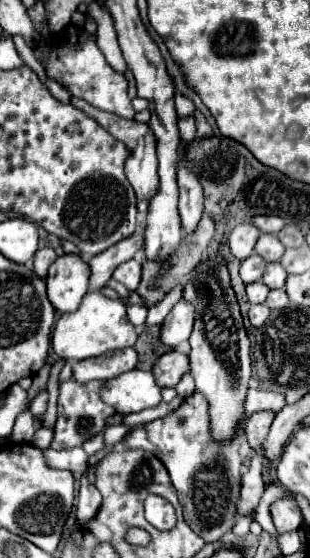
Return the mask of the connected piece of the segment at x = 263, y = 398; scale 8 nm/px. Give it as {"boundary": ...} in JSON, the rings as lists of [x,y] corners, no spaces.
{"boundary":[[[250,389],[248,391],[248,397],[246,397],[244,413],[246,413],[246,417],[250,417],[256,411],[274,411],[274,413],[278,413],[284,405],[286,405],[286,401],[284,401],[284,395],[282,393]]]}

